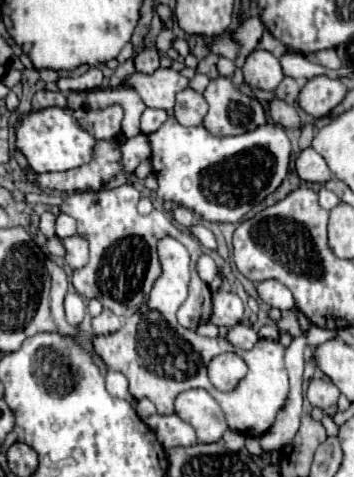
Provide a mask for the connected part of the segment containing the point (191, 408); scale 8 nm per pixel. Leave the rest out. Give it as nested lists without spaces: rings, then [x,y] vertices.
[[[191,389],[175,399],[175,413],[195,427],[199,443],[215,443],[227,431],[219,403],[205,389]]]

